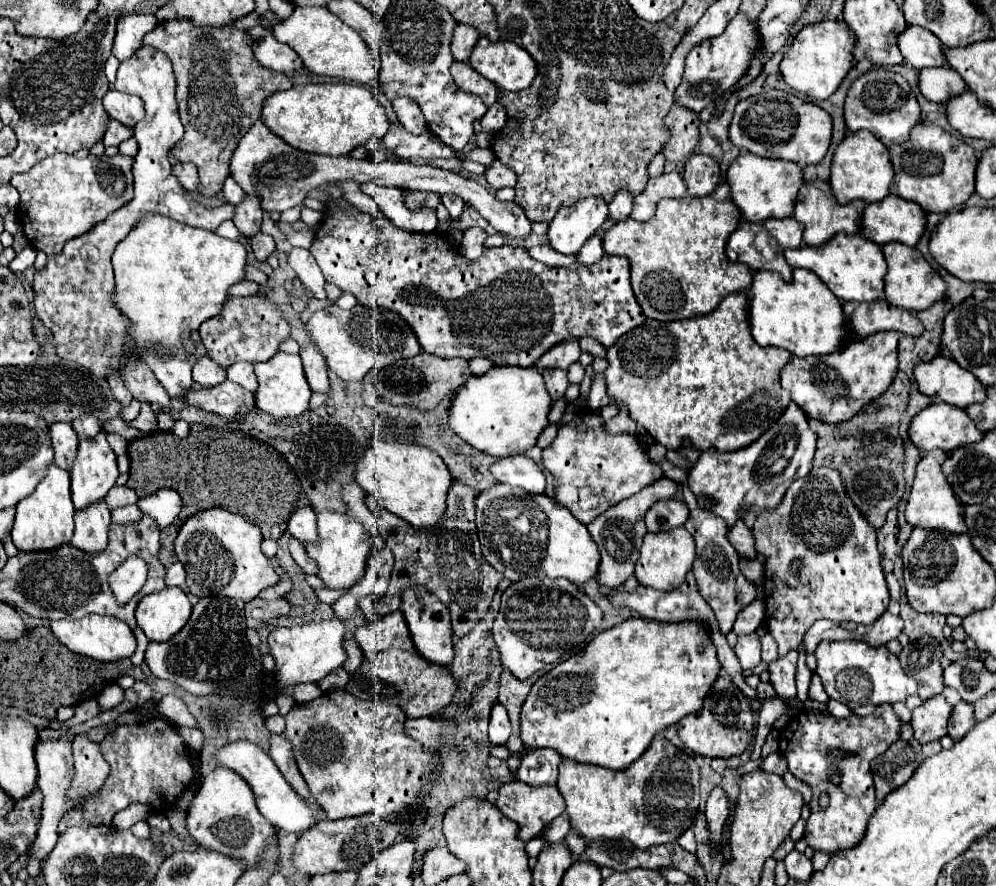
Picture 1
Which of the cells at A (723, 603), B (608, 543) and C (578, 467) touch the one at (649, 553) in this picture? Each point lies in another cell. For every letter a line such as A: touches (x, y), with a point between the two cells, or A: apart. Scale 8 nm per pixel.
A: touches (694, 544)
B: touches (638, 553)
C: apart

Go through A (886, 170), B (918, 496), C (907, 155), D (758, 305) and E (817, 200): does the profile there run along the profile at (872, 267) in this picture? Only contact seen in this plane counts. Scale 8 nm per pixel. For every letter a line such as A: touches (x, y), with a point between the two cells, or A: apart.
A: apart
B: apart
C: apart
D: touches (821, 280)
E: touches (831, 238)

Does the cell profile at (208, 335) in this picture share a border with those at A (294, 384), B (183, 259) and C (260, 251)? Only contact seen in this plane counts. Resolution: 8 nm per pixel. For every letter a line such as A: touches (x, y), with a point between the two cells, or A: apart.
A: touches (268, 358)
B: touches (215, 315)
C: apart

